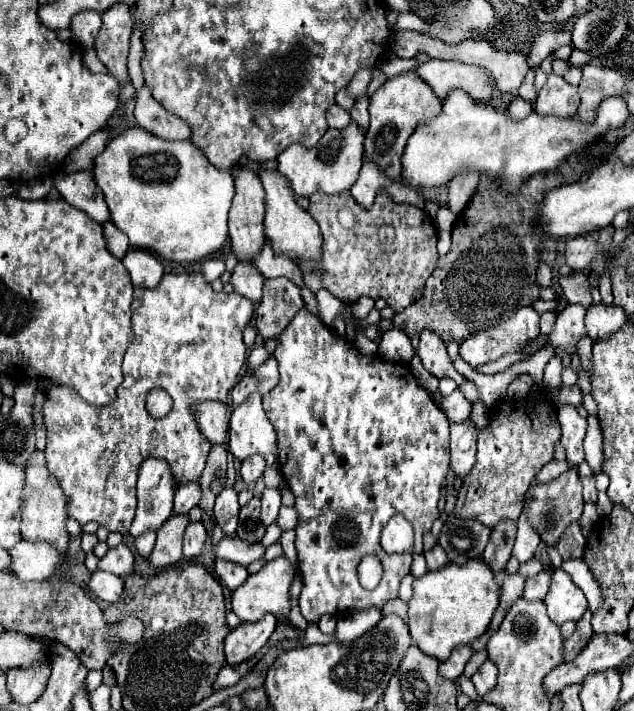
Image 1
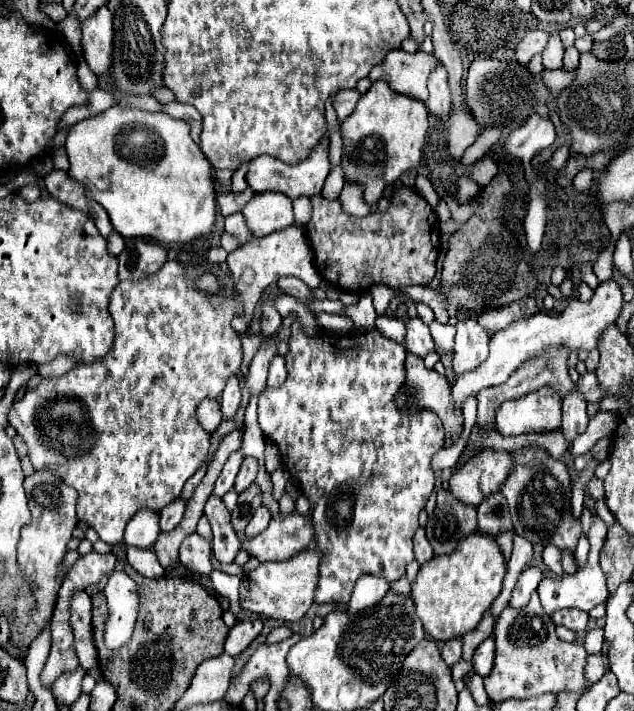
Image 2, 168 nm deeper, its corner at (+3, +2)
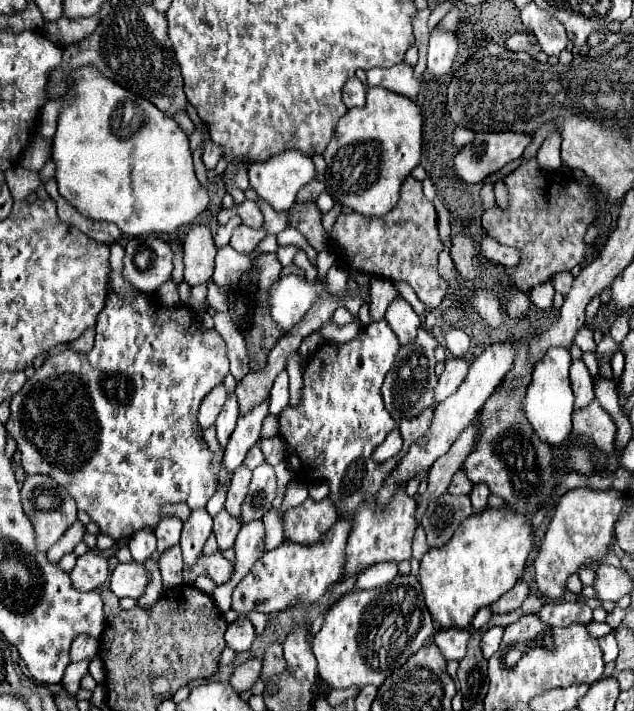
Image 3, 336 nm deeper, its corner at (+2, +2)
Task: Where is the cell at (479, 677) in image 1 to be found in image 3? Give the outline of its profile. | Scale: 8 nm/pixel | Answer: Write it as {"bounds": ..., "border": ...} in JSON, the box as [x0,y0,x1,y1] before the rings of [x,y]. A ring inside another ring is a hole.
{"bounds":[482,626,504,660],"border":[[[492,626],[488,632],[482,634],[482,652],[484,652],[484,658],[486,660],[500,648],[502,632],[504,632],[502,626]]]}

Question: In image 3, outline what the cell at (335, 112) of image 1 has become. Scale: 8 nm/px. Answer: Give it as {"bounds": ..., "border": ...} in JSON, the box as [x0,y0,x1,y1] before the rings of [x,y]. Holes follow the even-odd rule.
{"bounds":[342,76,366,108],"border":[[[354,76],[346,82],[344,86],[344,92],[342,92],[342,100],[348,108],[354,108],[354,106],[362,106],[366,104],[366,86]]]}

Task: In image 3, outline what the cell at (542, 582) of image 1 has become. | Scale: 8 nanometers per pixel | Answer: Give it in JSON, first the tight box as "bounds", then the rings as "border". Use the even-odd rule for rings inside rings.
{"bounds":[490,580,528,614],"border":[[[520,580],[518,584],[514,584],[514,588],[510,588],[506,594],[502,594],[494,604],[490,604],[492,614],[508,614],[512,610],[518,610],[524,602],[524,598],[528,596],[528,586]]]}

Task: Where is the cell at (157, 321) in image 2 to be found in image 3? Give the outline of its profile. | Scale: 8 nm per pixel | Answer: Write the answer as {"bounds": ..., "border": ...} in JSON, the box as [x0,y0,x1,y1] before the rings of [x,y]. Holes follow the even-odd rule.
{"bounds":[4,294,228,540],"border":[[[148,294],[138,296],[132,304],[120,300],[118,296],[110,296],[104,310],[98,316],[94,348],[90,352],[70,352],[70,348],[64,348],[62,352],[52,354],[22,386],[22,390],[10,400],[10,418],[4,428],[8,436],[16,440],[16,446],[22,454],[22,468],[26,474],[46,474],[52,480],[56,480],[76,500],[78,510],[88,512],[88,516],[100,526],[102,534],[112,536],[114,540],[122,540],[122,538],[130,538],[130,534],[142,528],[154,528],[160,520],[160,508],[164,504],[184,502],[190,506],[190,510],[200,510],[216,492],[218,484],[214,482],[214,472],[212,472],[212,452],[208,450],[202,438],[202,428],[198,428],[196,416],[204,396],[216,384],[220,384],[226,374],[228,374],[228,358],[226,358],[226,344],[222,336],[216,330],[210,332],[202,330],[192,310],[186,310],[182,306],[176,306],[172,310],[164,308]]]}

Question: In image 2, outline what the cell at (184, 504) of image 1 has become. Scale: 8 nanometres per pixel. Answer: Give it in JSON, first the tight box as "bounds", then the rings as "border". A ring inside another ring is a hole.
{"bounds":[161,498,185,532],"border":[[[177,498],[177,500],[173,500],[171,504],[167,504],[167,506],[161,510],[161,530],[163,530],[163,532],[173,530],[173,528],[181,522],[183,512],[185,512],[185,500],[183,500],[183,498]]]}

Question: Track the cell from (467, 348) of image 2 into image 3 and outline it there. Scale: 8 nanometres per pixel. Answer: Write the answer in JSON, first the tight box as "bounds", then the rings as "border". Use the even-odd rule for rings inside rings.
{"bounds":[434,358,470,404],"border":[[[464,358],[446,360],[446,368],[444,368],[444,372],[438,378],[438,384],[434,388],[434,402],[436,404],[442,402],[442,400],[446,400],[462,384],[462,380],[468,374],[468,366],[470,364]]]}

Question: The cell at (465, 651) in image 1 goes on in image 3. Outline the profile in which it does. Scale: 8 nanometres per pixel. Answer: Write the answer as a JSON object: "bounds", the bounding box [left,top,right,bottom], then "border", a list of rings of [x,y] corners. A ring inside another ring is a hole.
{"bounds":[434,628,470,660],"border":[[[450,628],[450,630],[440,630],[434,636],[436,646],[442,650],[446,660],[462,660],[466,656],[466,644],[470,640],[470,630],[458,630],[458,628]]]}

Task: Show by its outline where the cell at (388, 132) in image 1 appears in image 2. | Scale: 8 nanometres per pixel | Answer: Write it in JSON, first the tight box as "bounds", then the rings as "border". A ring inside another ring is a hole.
{"bounds":[341,80,427,204],"border":[[[387,80],[373,82],[371,90],[359,98],[353,114],[341,124],[341,132],[349,142],[349,150],[343,156],[343,168],[345,180],[365,186],[367,204],[375,204],[383,196],[385,186],[395,184],[403,172],[419,164],[427,126],[425,102],[393,92]]]}

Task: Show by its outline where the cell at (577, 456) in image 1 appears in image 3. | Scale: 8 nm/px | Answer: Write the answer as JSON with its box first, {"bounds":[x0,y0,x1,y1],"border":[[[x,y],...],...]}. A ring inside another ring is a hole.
{"bounds":[570,360,594,408],"border":[[[574,360],[570,366],[572,392],[576,396],[576,408],[588,406],[594,398],[594,378],[588,374],[588,368],[582,360]]]}

